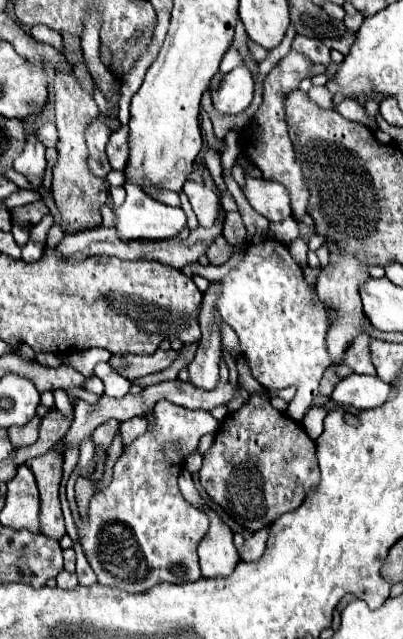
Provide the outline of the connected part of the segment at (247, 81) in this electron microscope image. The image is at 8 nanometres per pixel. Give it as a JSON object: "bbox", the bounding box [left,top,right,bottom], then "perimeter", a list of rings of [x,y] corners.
{"bbox":[213,66,253,114],"perimeter":[[[237,66],[223,76],[219,90],[213,94],[213,106],[221,114],[239,114],[251,104],[253,92],[253,74],[247,72],[247,66]]]}

